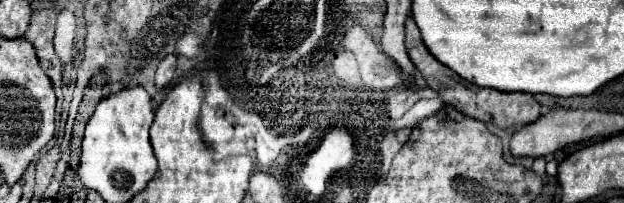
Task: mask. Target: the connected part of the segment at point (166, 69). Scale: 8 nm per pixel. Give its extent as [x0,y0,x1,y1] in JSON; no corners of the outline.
[155,55,177,89]

